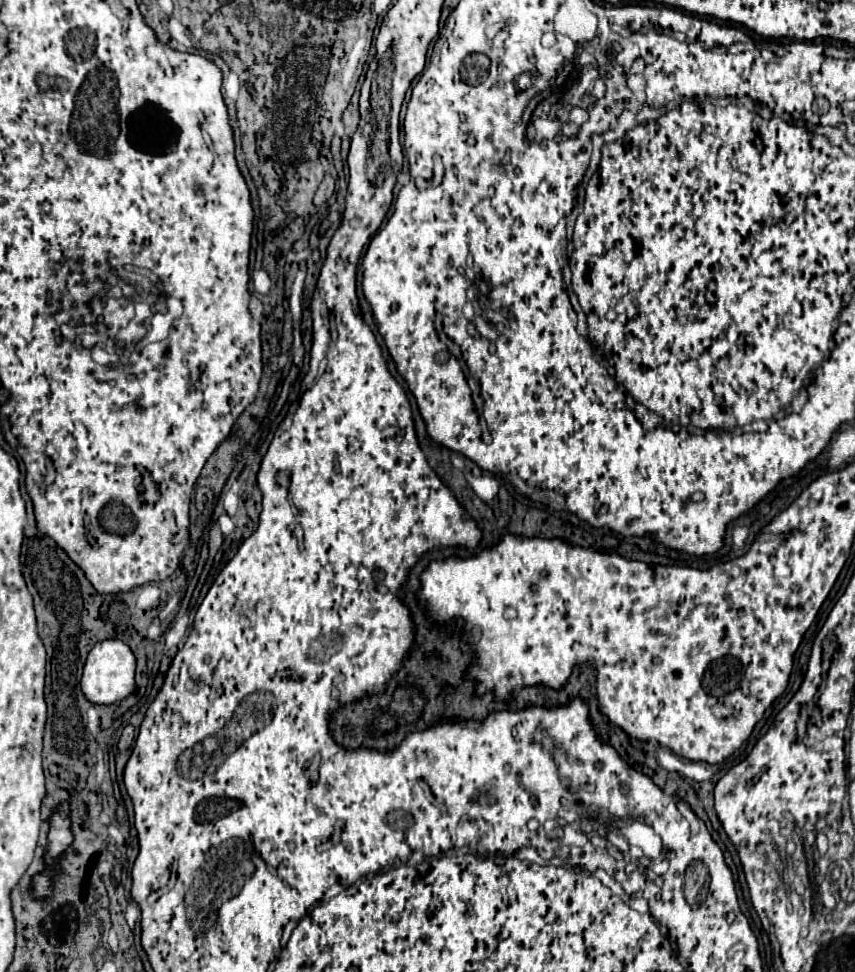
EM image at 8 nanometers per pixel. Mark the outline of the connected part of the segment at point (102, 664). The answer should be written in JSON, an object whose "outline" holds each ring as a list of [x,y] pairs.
{"outline":[[[104,639],[104,641],[96,643],[88,653],[80,687],[90,703],[112,705],[134,693],[134,689],[136,689],[134,673],[136,673],[136,657],[134,657],[132,649],[120,639]]]}

